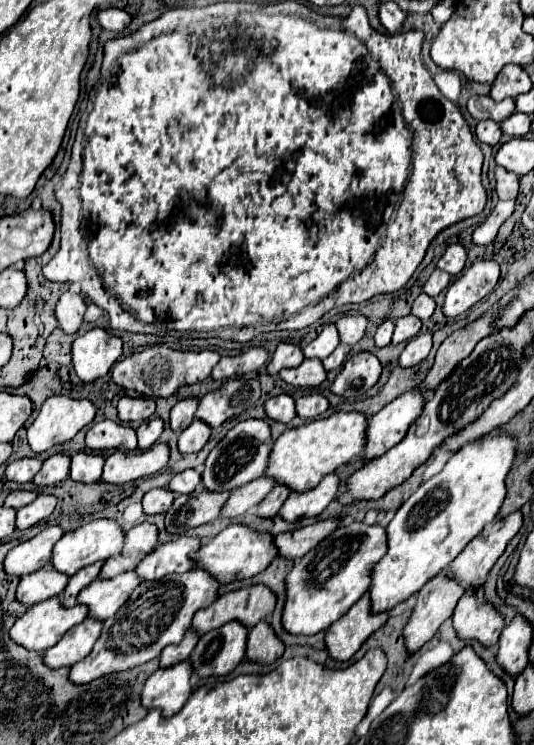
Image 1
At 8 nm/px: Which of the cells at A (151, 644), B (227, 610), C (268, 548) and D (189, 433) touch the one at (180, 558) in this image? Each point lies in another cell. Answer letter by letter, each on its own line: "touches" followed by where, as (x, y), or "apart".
A: touches (167, 575)
B: apart
C: touches (192, 552)
D: apart

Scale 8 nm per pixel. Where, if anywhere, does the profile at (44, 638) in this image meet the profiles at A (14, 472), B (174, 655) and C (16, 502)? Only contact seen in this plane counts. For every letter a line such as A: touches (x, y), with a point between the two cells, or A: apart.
A: apart
B: apart
C: apart

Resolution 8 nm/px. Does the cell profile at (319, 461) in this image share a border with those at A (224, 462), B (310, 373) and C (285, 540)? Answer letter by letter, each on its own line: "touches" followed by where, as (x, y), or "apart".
A: touches (268, 458)
B: apart
C: apart

